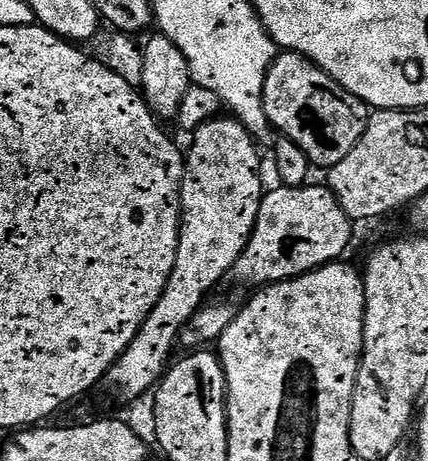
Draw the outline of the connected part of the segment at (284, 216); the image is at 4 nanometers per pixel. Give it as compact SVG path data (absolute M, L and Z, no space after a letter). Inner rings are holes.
M275 185L275 190L267 189L262 196L260 212L254 225L252 236L240 256L236 260L232 271L232 278L238 282L243 282L250 288L261 288L272 282L289 282L308 272L318 270L321 266L328 265L329 262L339 261L342 254L350 246L350 241L354 238L355 223L350 221L350 217L340 208L336 196L331 192L329 185L312 186L284 186Z

